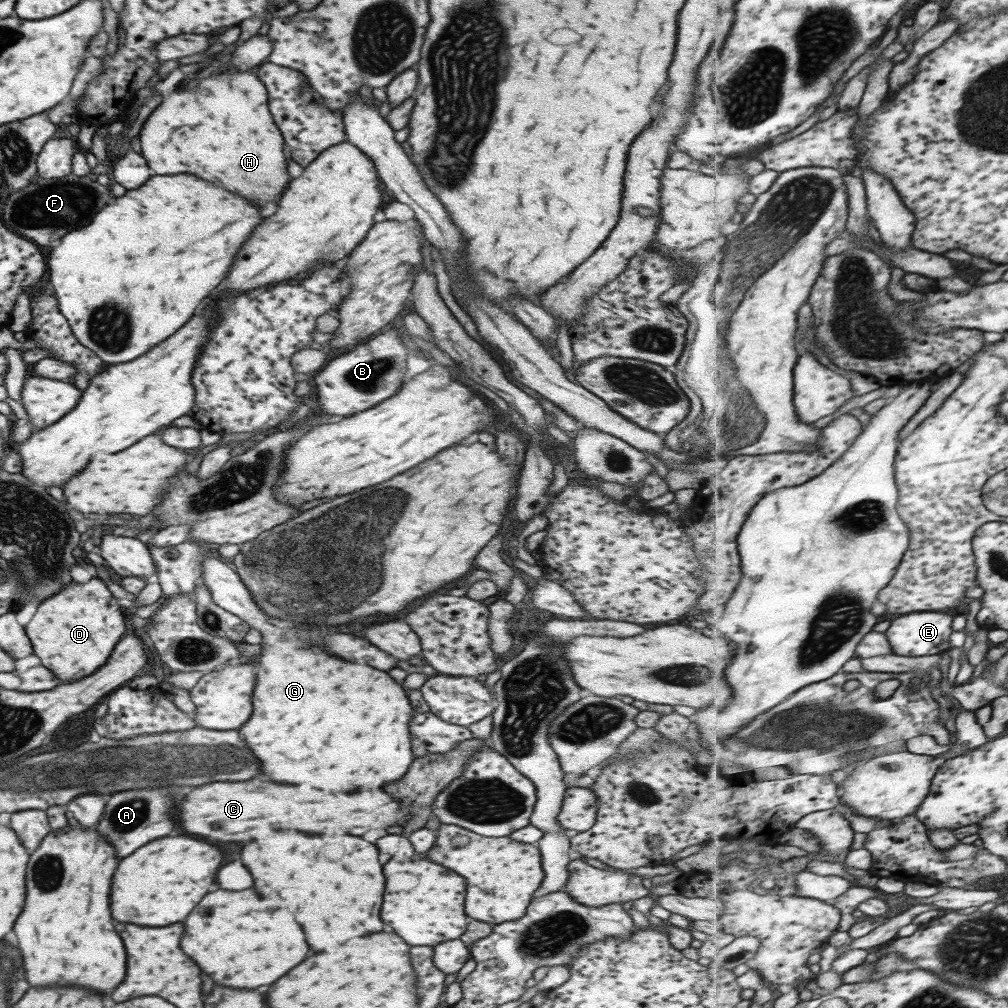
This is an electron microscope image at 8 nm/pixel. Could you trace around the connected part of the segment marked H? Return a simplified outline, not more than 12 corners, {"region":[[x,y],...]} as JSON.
{"region":[[251,72],[183,78],[139,130],[155,174],[255,206],[289,182]]}

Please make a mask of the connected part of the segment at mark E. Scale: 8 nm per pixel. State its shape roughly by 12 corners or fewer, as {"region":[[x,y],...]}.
{"region":[[912,612],[887,630],[901,656],[952,648],[955,613]]}

